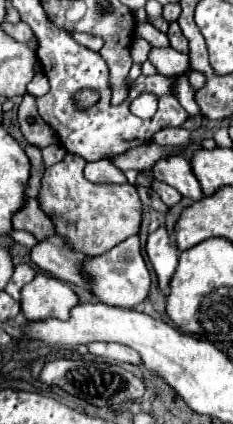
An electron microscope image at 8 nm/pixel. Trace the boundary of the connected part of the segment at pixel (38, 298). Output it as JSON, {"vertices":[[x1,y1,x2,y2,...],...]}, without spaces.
{"vertices":[[38,272,36,278,22,288,22,314,28,320,42,320,42,318,68,318,70,308,78,304,78,296,74,290,44,272]]}

